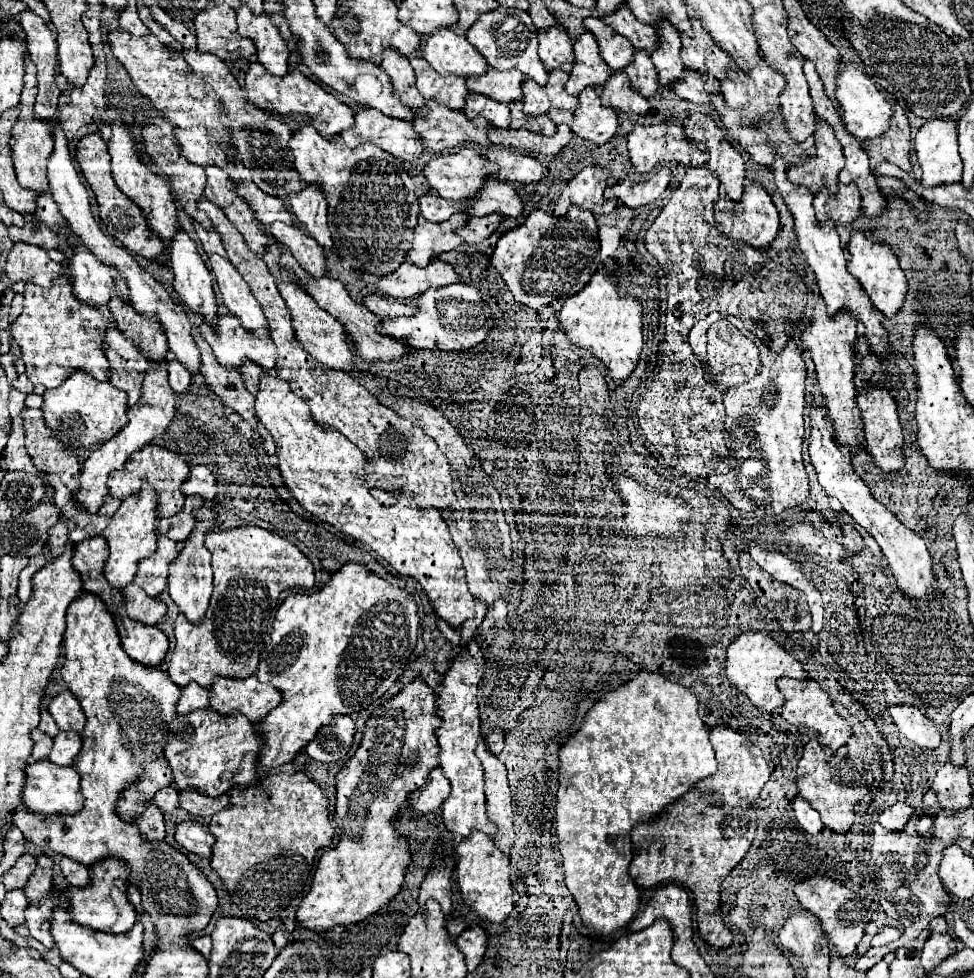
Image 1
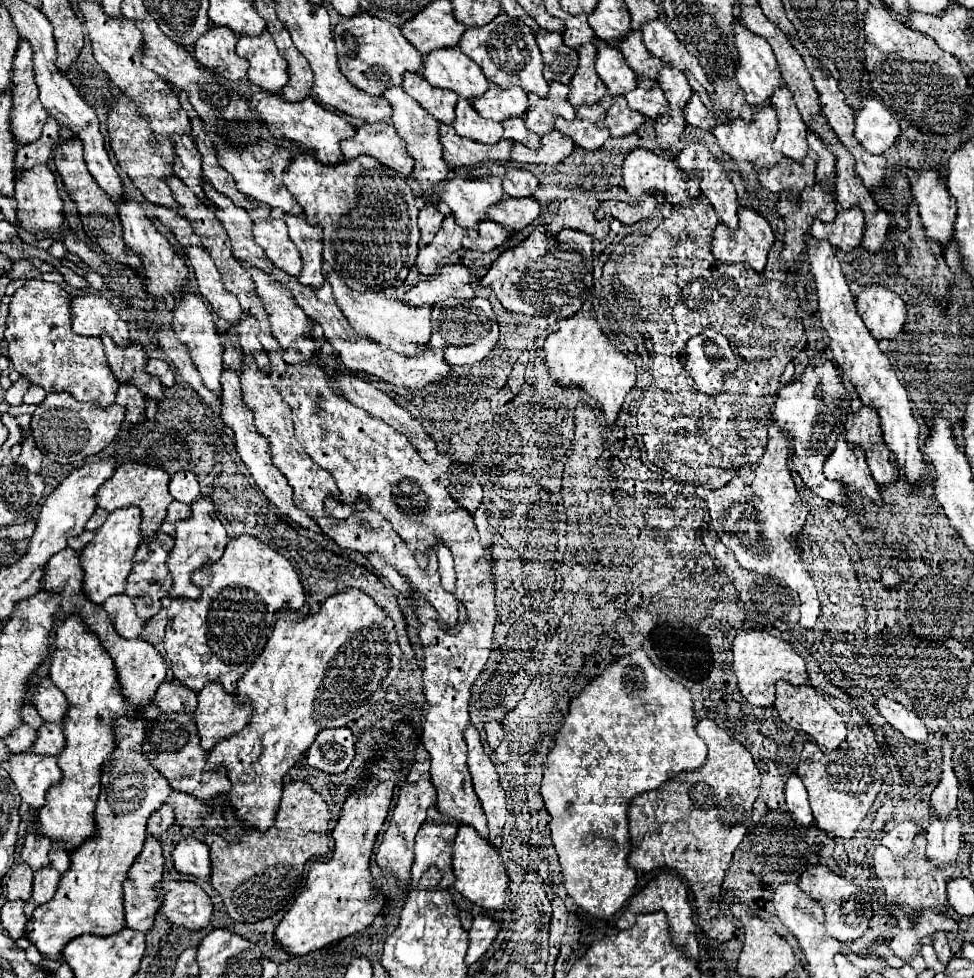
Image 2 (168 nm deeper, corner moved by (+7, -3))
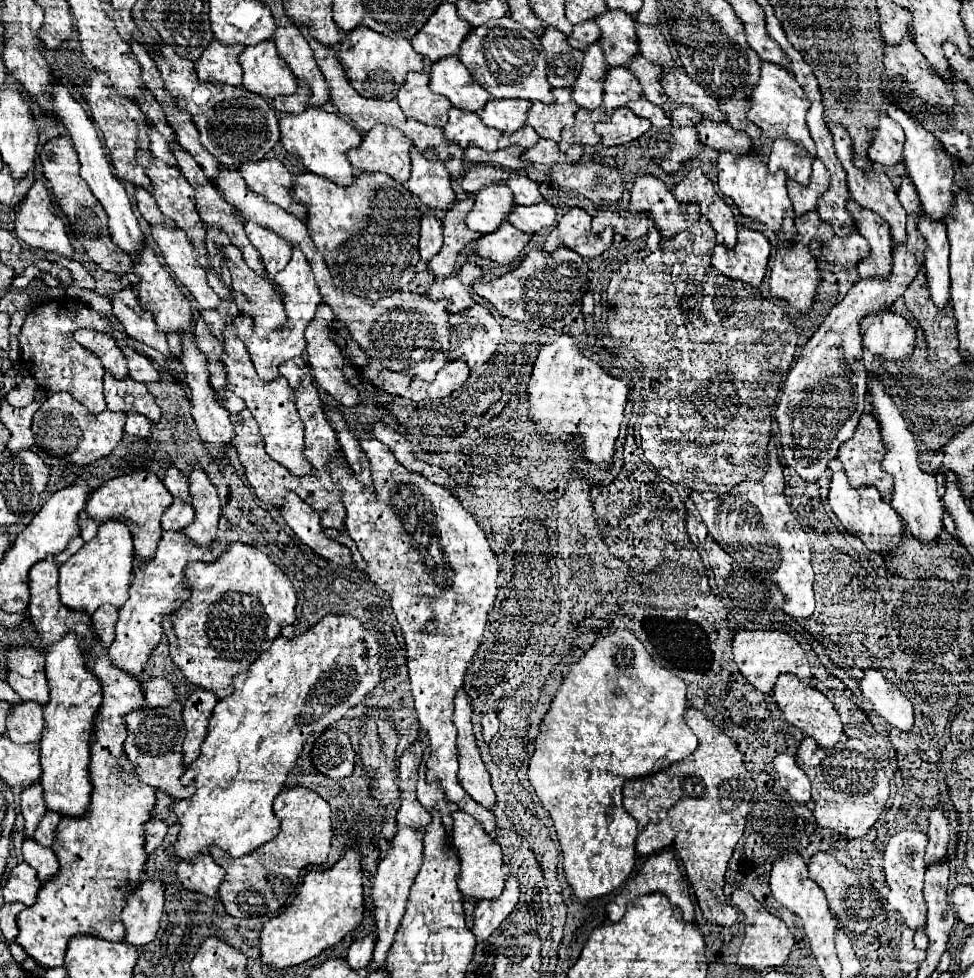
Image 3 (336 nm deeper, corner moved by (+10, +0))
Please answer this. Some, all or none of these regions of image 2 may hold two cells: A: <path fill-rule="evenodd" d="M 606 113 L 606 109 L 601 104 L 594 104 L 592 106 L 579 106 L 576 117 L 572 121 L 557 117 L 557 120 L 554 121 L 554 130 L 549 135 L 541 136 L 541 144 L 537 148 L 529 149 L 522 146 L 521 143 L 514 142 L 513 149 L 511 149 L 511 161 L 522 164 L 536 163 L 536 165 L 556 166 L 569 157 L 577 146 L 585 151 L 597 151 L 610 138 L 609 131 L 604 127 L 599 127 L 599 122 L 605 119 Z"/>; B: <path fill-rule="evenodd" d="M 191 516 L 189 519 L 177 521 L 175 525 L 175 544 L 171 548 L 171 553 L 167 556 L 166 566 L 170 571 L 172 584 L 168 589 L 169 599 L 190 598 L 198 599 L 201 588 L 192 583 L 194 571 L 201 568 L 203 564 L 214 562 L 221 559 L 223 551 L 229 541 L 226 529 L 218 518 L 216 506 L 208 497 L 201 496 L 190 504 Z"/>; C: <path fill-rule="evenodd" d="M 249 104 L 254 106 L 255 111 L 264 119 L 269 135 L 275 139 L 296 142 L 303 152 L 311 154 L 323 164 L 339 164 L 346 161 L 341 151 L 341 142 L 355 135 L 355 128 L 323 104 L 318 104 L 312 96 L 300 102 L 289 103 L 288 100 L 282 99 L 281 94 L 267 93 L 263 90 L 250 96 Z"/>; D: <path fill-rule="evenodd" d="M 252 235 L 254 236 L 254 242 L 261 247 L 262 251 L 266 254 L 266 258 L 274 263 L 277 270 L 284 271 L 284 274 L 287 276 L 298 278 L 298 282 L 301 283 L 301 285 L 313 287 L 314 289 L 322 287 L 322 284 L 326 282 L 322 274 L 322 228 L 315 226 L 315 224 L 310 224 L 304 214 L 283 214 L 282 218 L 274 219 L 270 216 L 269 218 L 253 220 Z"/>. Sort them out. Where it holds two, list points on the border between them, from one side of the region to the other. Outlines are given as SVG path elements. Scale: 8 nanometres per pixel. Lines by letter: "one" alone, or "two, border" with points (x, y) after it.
A: two, border (554, 130), (569, 137), (577, 145)
B: one
C: one
D: two, border (282, 217), (287, 226), (289, 239), (301, 259), (302, 266), (297, 277)

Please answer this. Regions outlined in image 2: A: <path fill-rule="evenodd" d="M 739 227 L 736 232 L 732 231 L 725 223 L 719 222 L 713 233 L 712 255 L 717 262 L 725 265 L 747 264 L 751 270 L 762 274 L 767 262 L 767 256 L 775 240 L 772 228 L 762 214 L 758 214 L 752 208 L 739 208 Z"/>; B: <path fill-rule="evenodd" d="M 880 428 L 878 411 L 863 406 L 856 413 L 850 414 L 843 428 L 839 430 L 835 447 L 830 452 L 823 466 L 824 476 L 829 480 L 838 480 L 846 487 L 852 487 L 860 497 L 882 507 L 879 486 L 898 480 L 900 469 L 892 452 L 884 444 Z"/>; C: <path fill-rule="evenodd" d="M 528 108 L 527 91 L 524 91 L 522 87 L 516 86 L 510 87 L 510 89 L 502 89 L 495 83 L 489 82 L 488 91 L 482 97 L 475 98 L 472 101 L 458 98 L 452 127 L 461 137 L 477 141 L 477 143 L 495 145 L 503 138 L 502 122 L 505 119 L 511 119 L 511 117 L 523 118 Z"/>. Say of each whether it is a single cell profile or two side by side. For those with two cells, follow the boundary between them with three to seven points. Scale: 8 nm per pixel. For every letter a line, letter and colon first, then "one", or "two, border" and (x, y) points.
A: one
B: two, border (844, 427), (845, 440), (851, 447), (859, 447), (864, 453), (869, 472), (878, 486)
C: two, border (471, 101), (471, 105), (479, 114), (491, 120), (501, 122)

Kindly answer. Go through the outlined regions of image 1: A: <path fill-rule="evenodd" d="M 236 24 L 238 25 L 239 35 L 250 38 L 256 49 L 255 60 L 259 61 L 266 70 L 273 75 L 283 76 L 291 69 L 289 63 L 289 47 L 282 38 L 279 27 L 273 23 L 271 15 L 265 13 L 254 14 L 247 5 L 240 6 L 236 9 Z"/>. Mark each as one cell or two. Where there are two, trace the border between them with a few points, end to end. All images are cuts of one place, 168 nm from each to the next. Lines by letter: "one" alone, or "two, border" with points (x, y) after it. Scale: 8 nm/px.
A: one

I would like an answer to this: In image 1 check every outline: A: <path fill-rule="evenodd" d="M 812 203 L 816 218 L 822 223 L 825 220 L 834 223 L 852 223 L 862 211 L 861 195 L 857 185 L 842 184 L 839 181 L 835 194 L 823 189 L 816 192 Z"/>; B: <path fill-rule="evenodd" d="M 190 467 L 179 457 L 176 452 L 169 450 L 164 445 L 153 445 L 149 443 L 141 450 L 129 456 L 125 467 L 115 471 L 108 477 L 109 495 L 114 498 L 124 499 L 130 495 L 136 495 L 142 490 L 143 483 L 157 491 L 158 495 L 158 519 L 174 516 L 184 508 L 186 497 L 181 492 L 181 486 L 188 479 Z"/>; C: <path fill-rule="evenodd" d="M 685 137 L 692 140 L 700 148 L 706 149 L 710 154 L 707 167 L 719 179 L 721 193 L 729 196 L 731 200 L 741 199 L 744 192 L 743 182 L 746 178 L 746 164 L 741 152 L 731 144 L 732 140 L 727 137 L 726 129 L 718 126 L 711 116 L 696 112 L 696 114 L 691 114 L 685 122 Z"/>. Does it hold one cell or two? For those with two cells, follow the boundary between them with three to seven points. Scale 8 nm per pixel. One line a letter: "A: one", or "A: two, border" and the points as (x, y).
A: one
B: one
C: one

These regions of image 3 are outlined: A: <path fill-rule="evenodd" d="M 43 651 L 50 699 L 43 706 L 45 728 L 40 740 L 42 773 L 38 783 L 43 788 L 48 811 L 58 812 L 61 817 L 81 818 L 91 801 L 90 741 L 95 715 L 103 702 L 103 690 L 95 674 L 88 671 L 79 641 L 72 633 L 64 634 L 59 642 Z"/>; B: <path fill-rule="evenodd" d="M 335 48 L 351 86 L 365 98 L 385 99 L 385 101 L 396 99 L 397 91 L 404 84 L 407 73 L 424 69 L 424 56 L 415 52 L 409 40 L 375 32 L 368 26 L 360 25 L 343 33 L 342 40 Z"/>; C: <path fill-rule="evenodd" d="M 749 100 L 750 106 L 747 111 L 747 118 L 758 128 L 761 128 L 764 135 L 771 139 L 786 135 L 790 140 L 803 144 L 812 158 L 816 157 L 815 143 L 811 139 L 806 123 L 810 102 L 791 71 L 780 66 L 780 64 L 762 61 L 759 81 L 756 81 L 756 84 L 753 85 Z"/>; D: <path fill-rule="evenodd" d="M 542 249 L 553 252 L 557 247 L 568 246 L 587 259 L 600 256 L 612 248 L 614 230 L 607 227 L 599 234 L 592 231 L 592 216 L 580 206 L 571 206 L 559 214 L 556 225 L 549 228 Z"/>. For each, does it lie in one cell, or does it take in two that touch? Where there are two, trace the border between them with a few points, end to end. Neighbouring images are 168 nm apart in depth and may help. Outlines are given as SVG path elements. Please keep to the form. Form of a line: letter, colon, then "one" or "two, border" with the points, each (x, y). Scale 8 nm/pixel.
A: one
B: one
C: one
D: one

